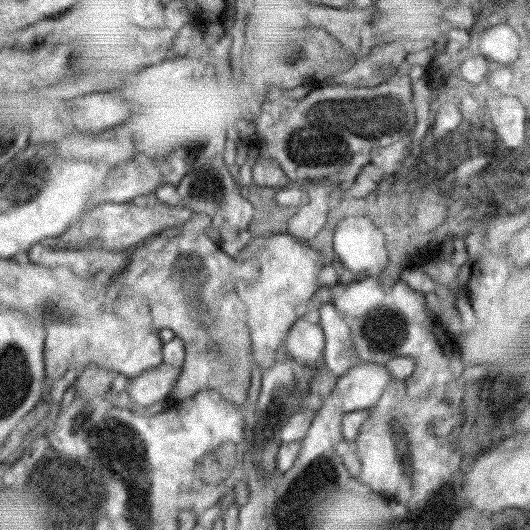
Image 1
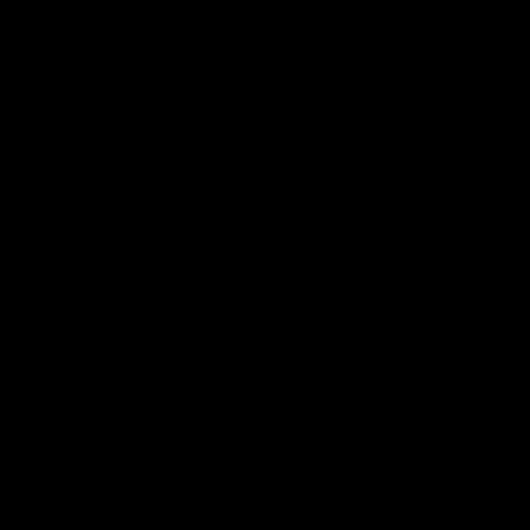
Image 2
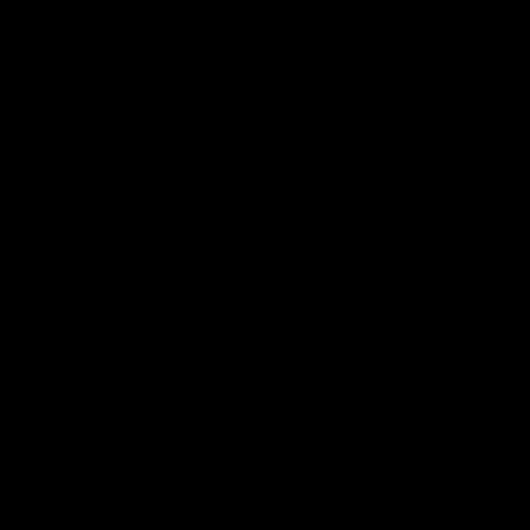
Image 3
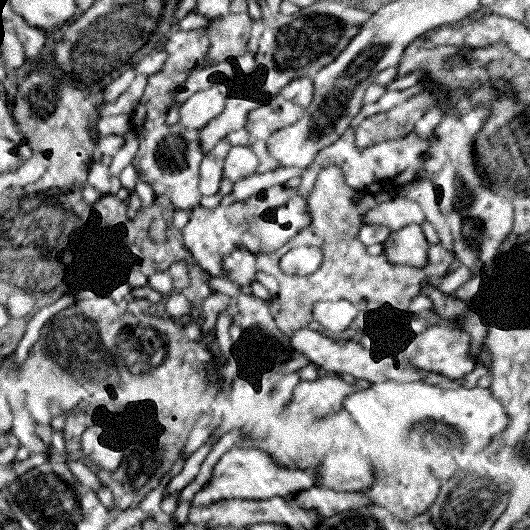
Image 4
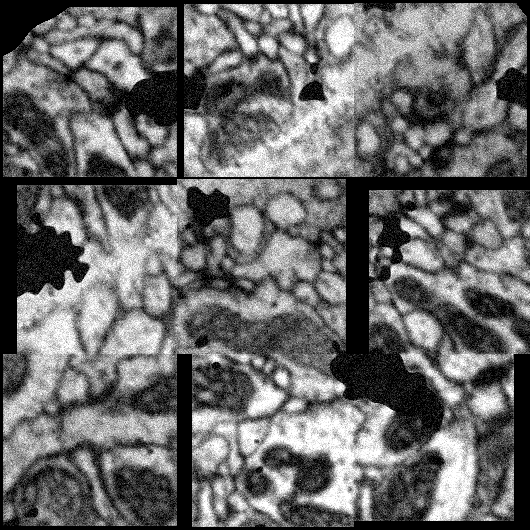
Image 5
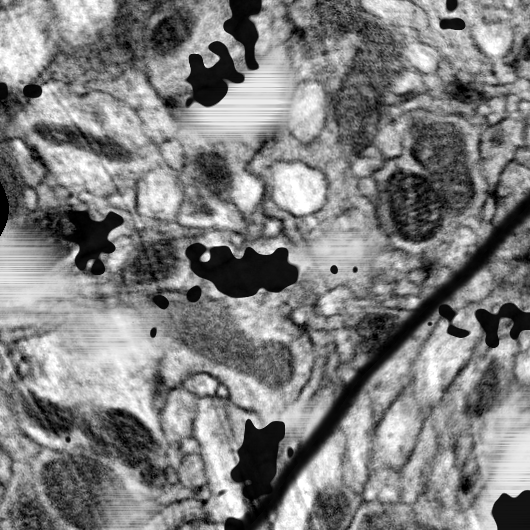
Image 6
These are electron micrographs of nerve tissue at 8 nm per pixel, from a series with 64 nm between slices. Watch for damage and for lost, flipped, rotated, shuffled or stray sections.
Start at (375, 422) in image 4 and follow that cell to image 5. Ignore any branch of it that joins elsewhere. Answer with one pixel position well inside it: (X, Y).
(24, 364)

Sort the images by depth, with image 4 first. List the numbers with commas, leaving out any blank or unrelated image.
4, 1, 6, 5

